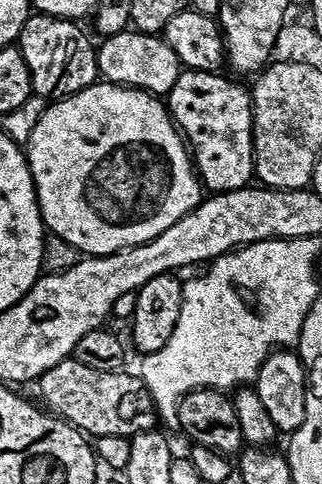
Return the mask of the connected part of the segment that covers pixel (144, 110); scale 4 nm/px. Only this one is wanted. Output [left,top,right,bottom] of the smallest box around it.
[24,83,204,257]

